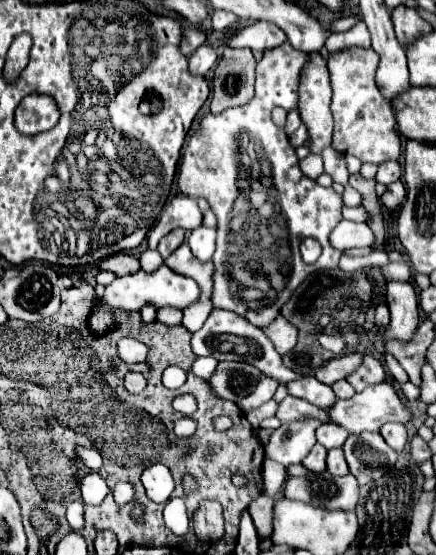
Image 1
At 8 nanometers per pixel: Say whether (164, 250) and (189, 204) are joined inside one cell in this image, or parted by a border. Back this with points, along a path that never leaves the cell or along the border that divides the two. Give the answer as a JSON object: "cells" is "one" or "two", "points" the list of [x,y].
{"cells":"two","points":[[157,249],[157,246],[159,245],[161,238],[164,238],[167,234],[170,234],[173,230],[176,230],[177,228],[184,228],[187,232]]}

